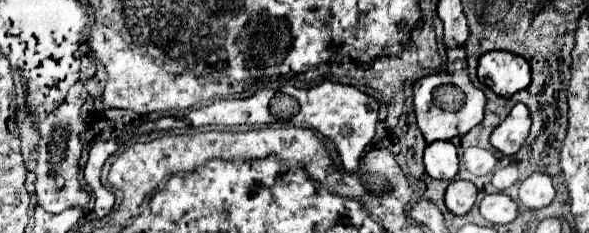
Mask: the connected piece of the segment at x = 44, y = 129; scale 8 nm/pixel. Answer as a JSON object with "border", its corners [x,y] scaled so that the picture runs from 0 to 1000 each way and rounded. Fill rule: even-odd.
{"border":[[[138,352],[124,361],[114,395],[114,421],[107,446],[90,472],[70,532],[66,532],[66,678],[59,712],[59,841],[63,841],[63,884],[70,884],[80,910],[100,918],[114,893],[148,893],[151,884],[151,824],[138,807],[134,790],[134,678],[141,644],[141,567],[144,541],[138,524],[134,472],[148,421],[148,386],[141,378]]]}

